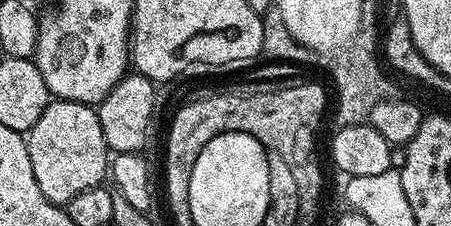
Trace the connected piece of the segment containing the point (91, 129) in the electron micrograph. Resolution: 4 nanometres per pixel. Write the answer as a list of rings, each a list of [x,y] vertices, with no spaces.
[[[49,101],[38,116],[38,124],[28,130],[26,141],[34,180],[44,199],[55,206],[63,207],[78,192],[101,185],[109,173],[110,151],[102,136],[102,124],[95,109],[85,102]]]

